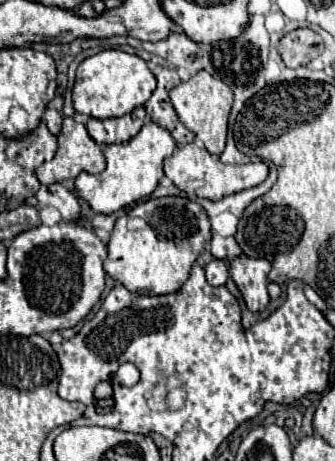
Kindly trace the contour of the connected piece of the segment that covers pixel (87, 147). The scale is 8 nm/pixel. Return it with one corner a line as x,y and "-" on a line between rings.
65,117
59,133
59,149
49,163
37,169
37,179
43,185
51,185
63,179
75,179
81,171
99,175
103,169
105,157
101,147
89,137
85,125
75,123
73,117

